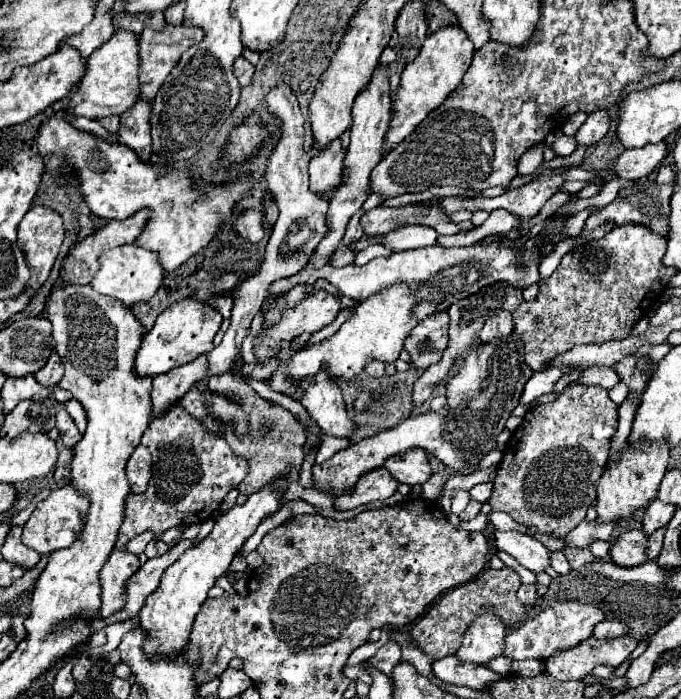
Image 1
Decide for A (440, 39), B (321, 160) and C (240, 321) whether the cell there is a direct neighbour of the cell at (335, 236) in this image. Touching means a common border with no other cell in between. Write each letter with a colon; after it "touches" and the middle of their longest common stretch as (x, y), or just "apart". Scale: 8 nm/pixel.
A: touches (384, 136)
B: touches (340, 177)
C: touches (323, 236)

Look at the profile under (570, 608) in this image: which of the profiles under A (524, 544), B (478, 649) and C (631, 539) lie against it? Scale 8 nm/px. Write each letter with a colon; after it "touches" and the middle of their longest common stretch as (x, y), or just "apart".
A: apart
B: touches (505, 642)
C: apart

